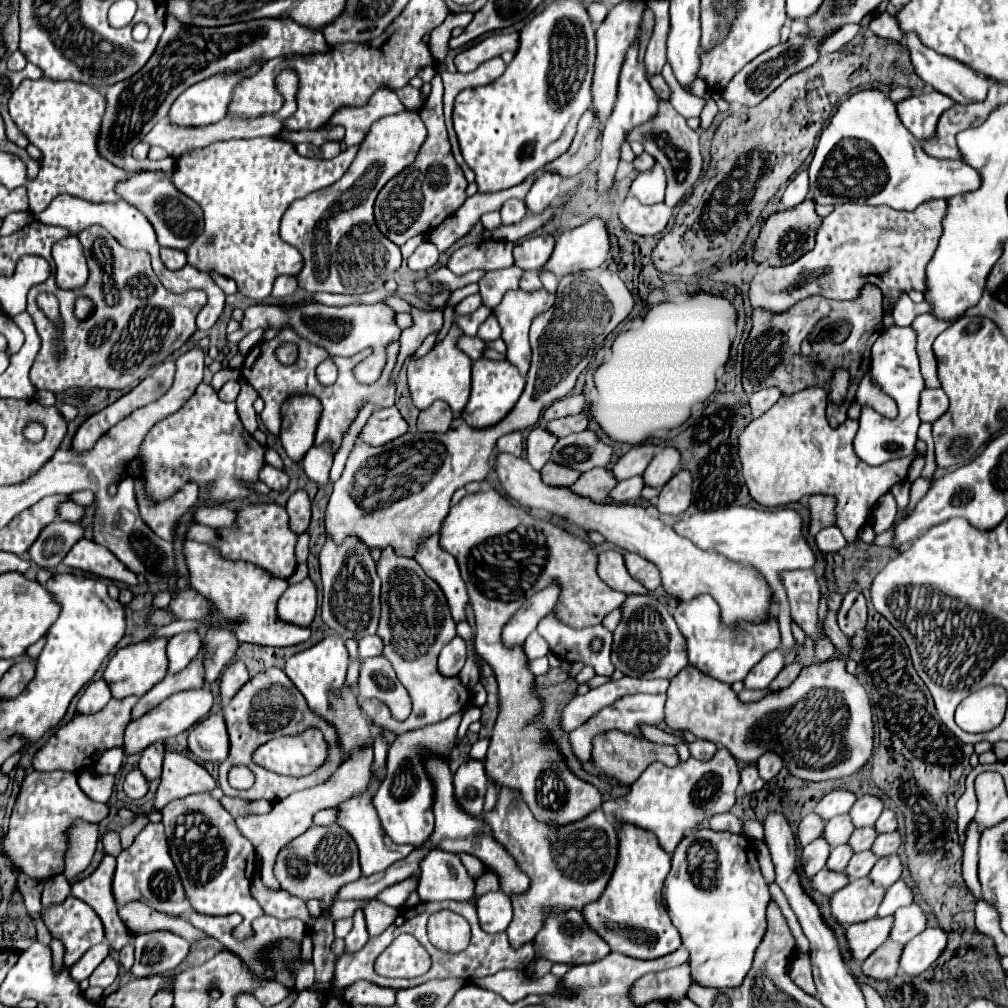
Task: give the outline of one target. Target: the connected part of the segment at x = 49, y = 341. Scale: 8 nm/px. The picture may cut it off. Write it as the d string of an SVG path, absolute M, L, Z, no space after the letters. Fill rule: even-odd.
M91 226L79 232L79 242L89 264L87 284L81 290L61 290L57 288L55 276L51 274L47 282L33 286L27 294L27 312L31 314L41 336L41 350L37 352L29 378L37 390L49 390L53 394L65 394L73 390L77 398L87 400L93 388L121 390L133 386L137 380L143 380L149 374L151 366L157 366L161 360L179 350L197 330L195 318L205 306L207 296L203 290L189 290L185 294L167 292L151 268L149 254L145 250L123 248L101 226ZM39 292L51 292L59 298L67 350L63 358L53 356L55 328L37 308L35 298ZM77 296L91 296L95 300L95 312L91 318L75 318L73 306ZM113 348L115 358L111 360Z

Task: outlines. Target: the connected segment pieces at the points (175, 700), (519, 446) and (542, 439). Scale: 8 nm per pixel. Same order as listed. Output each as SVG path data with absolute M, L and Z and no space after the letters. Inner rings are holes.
M207 688L201 690L189 690L189 692L177 692L173 696L169 696L165 702L161 702L157 708L153 708L149 714L131 720L123 732L123 754L125 756L133 756L133 754L141 754L147 746L151 746L153 742L163 742L171 736L177 736L181 732L185 732L187 728L191 728L195 722L199 722L201 718L207 716L209 708L213 704L213 696Z
M511 432L511 434L505 434L497 440L497 446L495 446L495 452L509 452L513 456L521 456L523 452L523 432Z
M543 426L533 428L527 436L527 460L535 470L541 470L543 464L551 460L551 450L555 446L557 438L549 434Z

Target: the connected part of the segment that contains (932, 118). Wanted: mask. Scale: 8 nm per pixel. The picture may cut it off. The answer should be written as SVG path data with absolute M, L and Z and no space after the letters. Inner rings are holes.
M935 90L929 94L913 94L897 104L897 116L917 140L929 140L935 136L939 116L953 104L951 98Z

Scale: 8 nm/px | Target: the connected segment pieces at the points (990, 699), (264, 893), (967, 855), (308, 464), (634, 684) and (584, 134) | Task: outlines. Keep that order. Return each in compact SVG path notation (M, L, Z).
M987 686L967 696L956 708L955 722L965 732L989 732L997 728L1005 716L1007 696L997 686Z
M255 878L251 884L251 892L253 898L261 904L265 914L271 914L279 920L287 920L287 918L301 918L305 924L313 924L315 920L309 920L309 912L307 906L301 898L291 896L285 890L271 890L267 888L261 878Z
M971 822L967 830L965 852L963 852L963 882L969 888L969 892L973 892L975 900L979 900L981 896L981 884L977 878L977 848L979 848L979 830L975 822Z
M331 444L311 446L301 462L303 462L303 468L305 468L305 472L311 480L315 480L319 484L327 484L329 470L331 470L331 464L333 464Z
M623 676L617 682L607 682L595 690L589 690L583 696L575 696L561 712L559 716L559 728L563 732L575 730L579 724L585 724L591 716L595 716L601 708L607 708L609 704L617 702L621 696L629 694L659 694L669 688L667 680L649 680L649 678L629 678Z
M587 110L579 120L579 128L577 128L571 148L563 156L559 156L551 164L547 164L545 170L557 172L565 178L587 170L595 158L599 134L601 134L601 126L599 126L597 118L593 116L593 112Z

